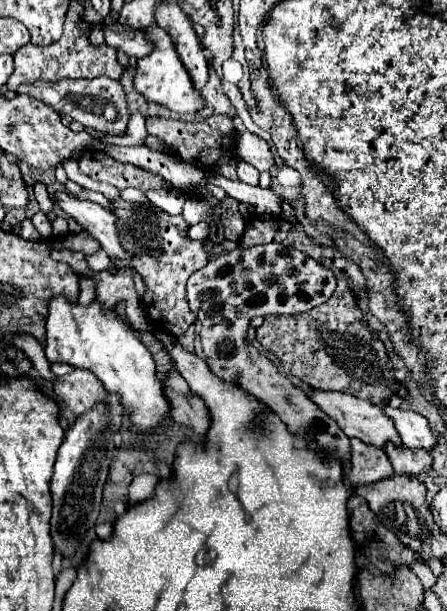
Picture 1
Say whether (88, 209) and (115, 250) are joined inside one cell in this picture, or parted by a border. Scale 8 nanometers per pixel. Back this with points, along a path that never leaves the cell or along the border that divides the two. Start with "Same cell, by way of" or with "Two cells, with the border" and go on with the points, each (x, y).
Same cell, by way of (101, 237)

